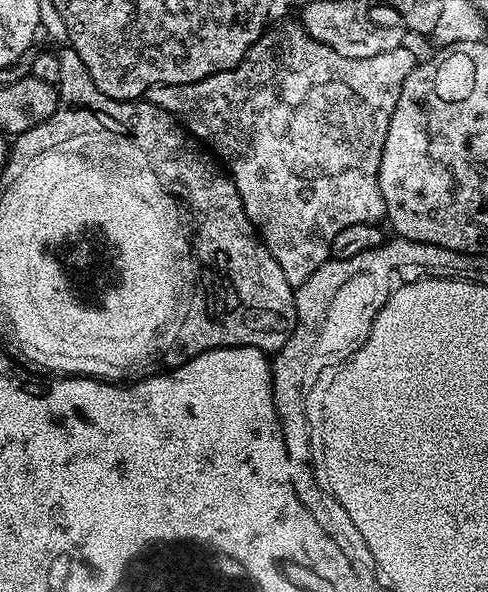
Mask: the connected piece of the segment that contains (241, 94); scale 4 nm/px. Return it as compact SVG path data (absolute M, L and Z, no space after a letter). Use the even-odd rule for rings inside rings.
M288 20L277 28L269 27L237 68L216 72L193 84L156 84L146 98L176 117L201 145L211 149L235 182L242 206L259 237L282 268L292 289L298 289L318 266L329 260L334 238L346 230L346 226L375 224L385 219L384 199L378 186L384 147L366 142L380 134L382 128L390 130L390 118L394 106L398 106L398 94L402 94L402 82L406 82L417 63L418 57L408 46L386 50L386 54L374 54L374 58L342 58L338 50L330 50L330 46L322 46L322 42L310 38L303 23ZM302 58L314 58L318 62L310 64L302 62ZM310 76L320 80L316 82L320 86L310 88L308 84L312 82L302 82L302 78ZM328 76L330 82L336 80L352 86L362 98L356 98L344 86L322 86ZM374 90L378 90L378 112L372 112L366 102L368 94L372 96Z

